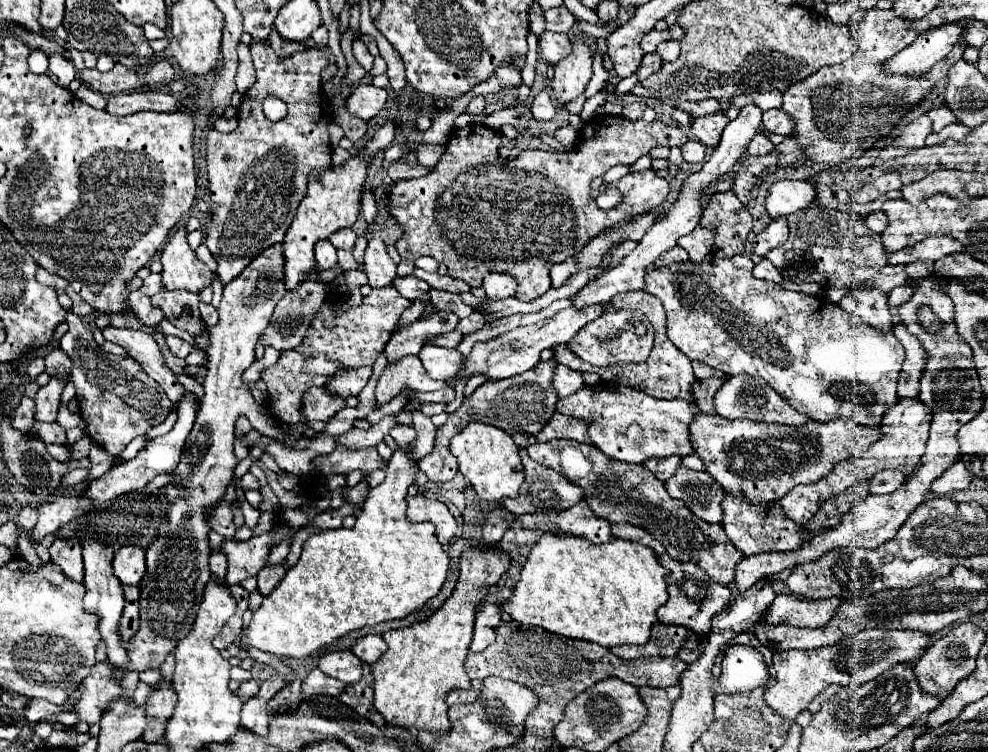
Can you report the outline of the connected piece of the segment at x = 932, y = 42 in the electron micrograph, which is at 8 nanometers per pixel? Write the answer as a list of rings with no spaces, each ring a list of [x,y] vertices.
[[[954,22],[922,32],[922,36],[918,36],[908,48],[886,60],[882,72],[904,76],[926,74],[936,62],[948,56],[952,46],[960,40],[960,30],[962,26]]]

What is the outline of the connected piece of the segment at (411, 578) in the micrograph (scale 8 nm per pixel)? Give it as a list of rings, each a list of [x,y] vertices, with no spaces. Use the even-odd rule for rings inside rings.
[[[396,424],[390,430],[390,436],[396,440],[398,448],[394,450],[388,462],[386,480],[370,490],[368,498],[364,500],[358,512],[356,526],[350,530],[336,528],[322,534],[314,534],[304,544],[300,560],[286,572],[280,584],[264,598],[262,606],[254,612],[246,634],[240,640],[242,644],[254,646],[262,652],[272,652],[276,656],[306,658],[308,654],[314,654],[322,646],[332,644],[334,640],[356,628],[374,626],[384,620],[404,618],[440,592],[448,572],[448,554],[436,540],[436,532],[430,522],[410,524],[406,520],[406,490],[410,484],[414,484],[414,476],[418,472],[418,460],[410,456],[416,432],[412,426]]]

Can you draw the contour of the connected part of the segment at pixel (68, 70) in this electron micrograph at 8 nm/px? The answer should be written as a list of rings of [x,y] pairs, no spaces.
[[[48,56],[50,60],[50,72],[58,78],[56,82],[62,86],[62,88],[68,88],[70,82],[76,78],[76,70],[74,70],[74,64],[70,60],[66,60],[64,56]]]

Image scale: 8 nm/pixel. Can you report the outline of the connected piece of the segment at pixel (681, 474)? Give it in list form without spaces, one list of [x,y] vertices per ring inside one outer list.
[[[680,466],[678,472],[666,480],[666,490],[672,498],[682,500],[698,518],[714,524],[722,522],[722,486],[708,472],[694,472]]]

